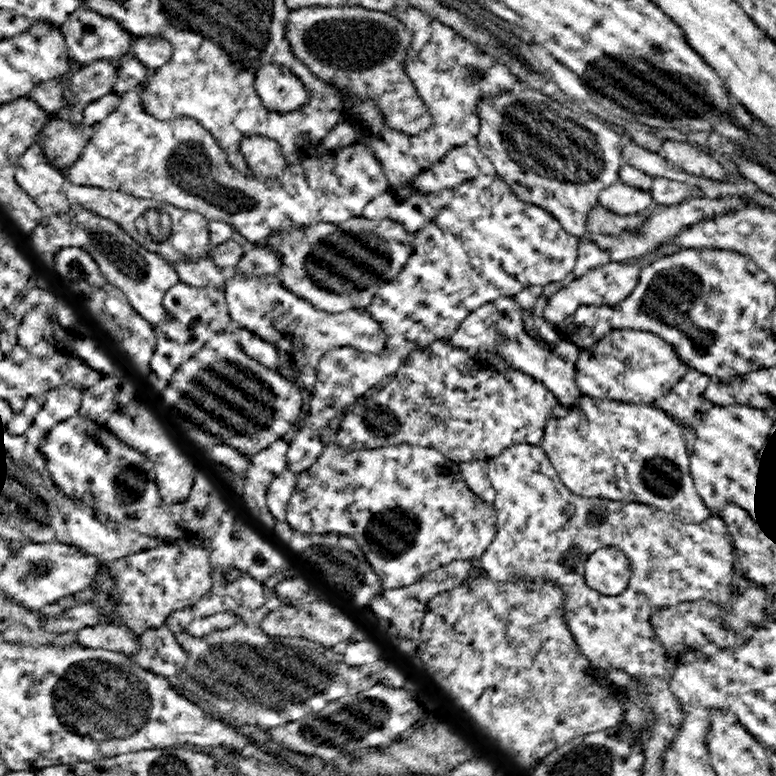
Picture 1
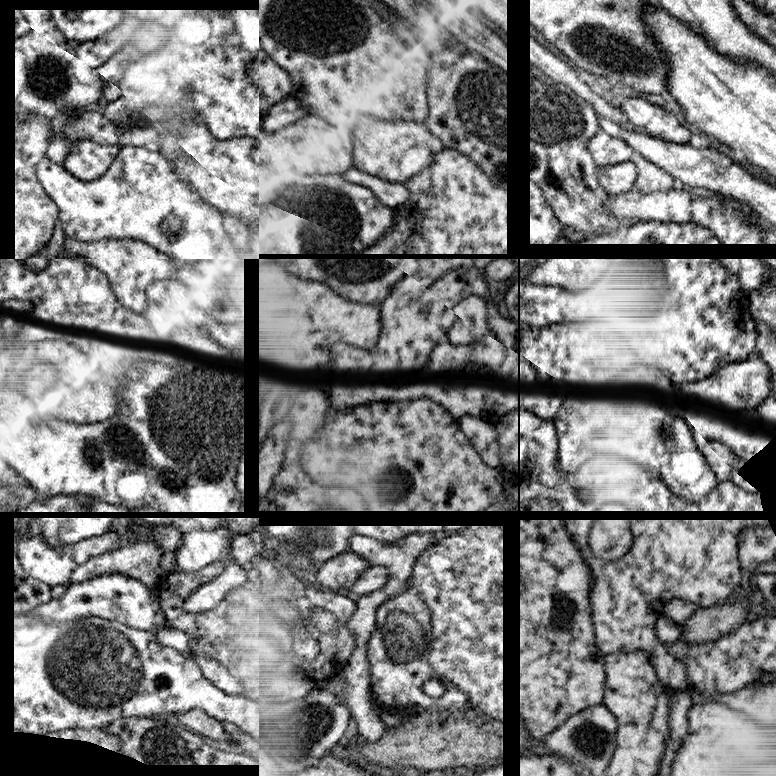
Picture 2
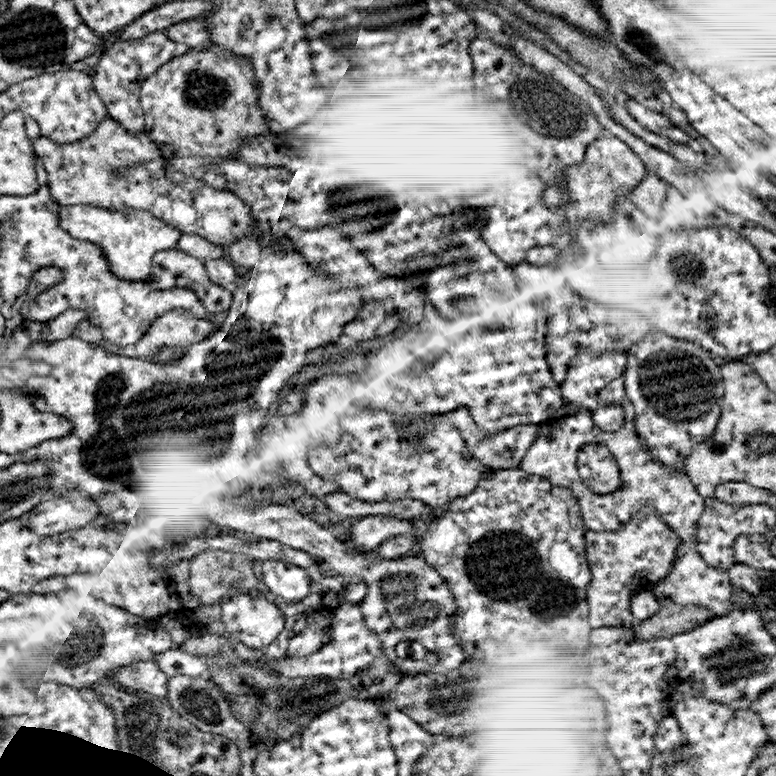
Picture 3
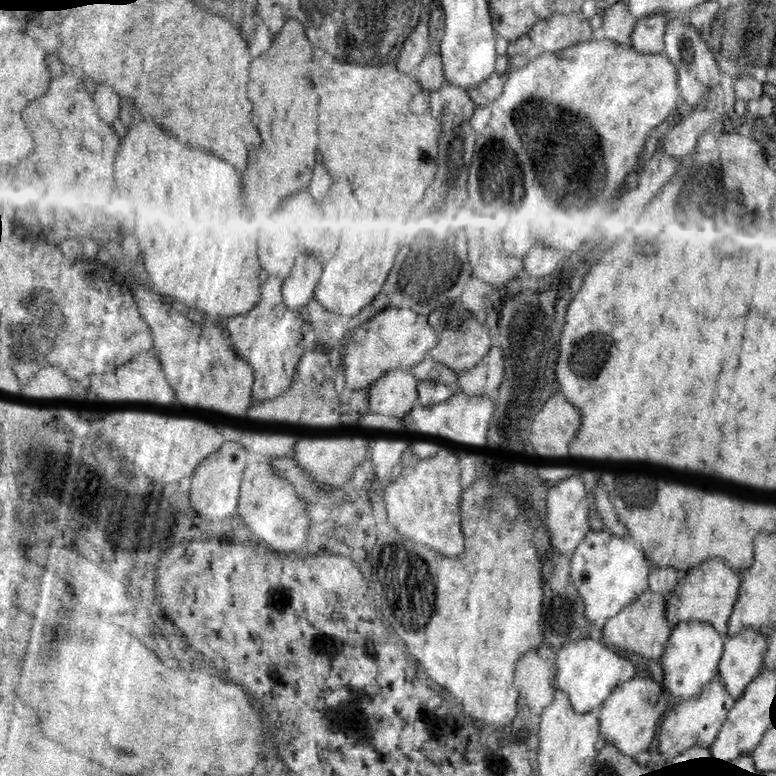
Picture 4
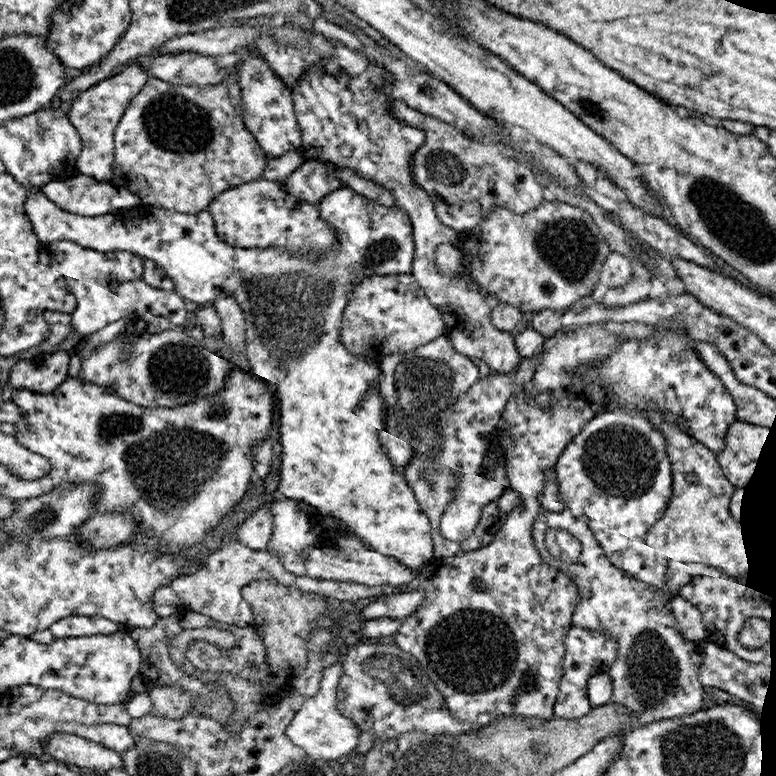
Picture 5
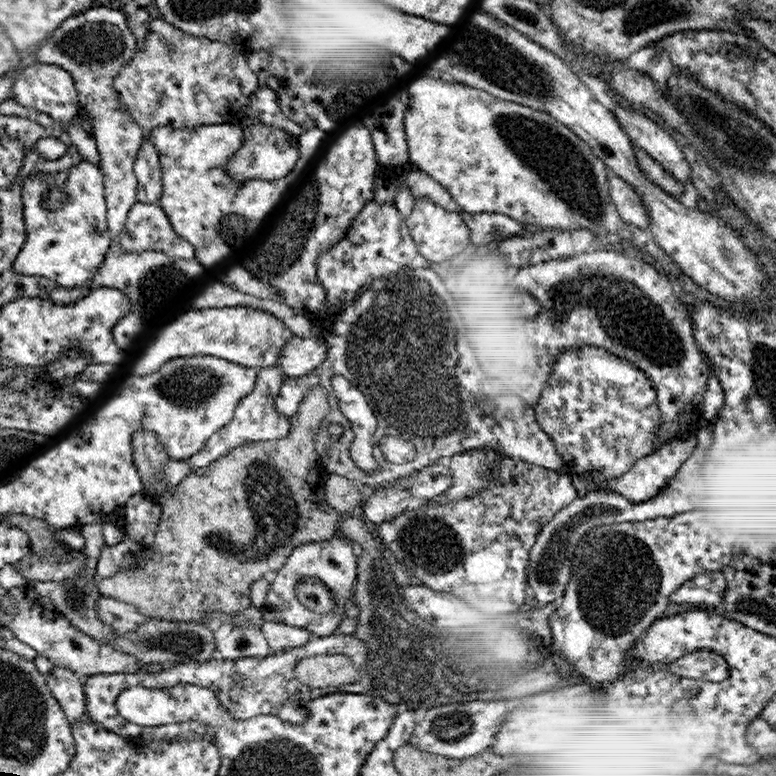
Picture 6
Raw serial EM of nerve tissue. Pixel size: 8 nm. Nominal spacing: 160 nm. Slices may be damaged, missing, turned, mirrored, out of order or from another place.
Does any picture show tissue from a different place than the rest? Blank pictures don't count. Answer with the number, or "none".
4

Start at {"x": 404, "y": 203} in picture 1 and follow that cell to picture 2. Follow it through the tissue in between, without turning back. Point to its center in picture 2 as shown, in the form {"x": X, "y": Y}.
{"x": 391, "y": 195}

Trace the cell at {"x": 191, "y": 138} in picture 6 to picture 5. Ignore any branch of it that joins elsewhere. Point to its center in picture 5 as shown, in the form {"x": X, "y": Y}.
{"x": 304, "y": 386}

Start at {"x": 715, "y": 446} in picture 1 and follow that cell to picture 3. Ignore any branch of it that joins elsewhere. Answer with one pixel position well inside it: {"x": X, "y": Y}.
{"x": 747, "y": 408}

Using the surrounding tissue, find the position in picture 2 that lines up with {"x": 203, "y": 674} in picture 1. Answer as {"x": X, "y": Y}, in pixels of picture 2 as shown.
{"x": 192, "y": 643}

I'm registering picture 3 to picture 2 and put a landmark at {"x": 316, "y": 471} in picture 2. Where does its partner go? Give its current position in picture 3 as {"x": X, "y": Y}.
{"x": 309, "y": 459}

